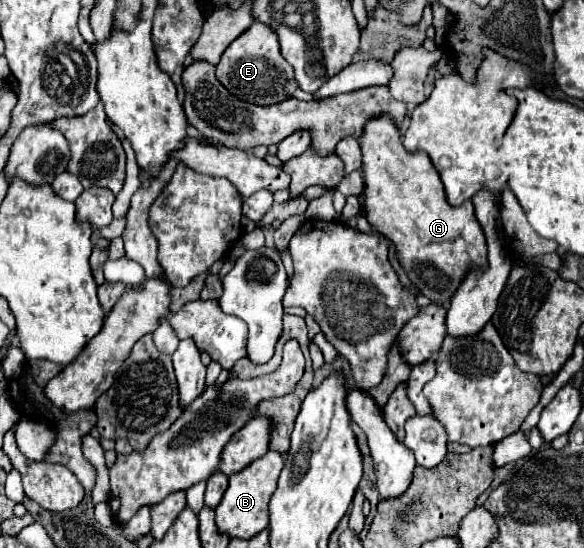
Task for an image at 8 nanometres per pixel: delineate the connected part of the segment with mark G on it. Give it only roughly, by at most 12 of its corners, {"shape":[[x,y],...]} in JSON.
{"shape":[[389,115],[365,123],[363,211],[411,283],[447,301],[487,267],[471,201],[453,207]]}

